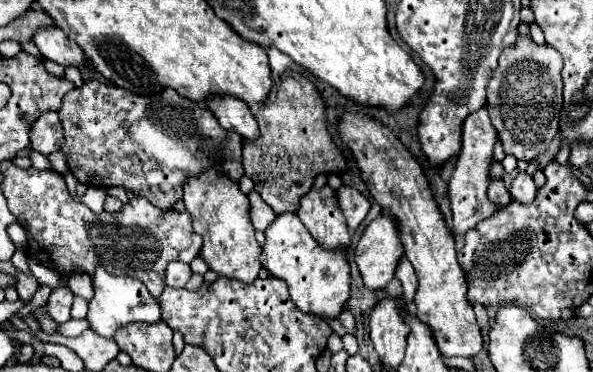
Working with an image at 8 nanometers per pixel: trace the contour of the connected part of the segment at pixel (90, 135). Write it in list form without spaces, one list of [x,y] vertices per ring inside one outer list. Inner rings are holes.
[[[86,80],[80,88],[64,96],[58,114],[66,134],[62,154],[66,156],[70,172],[76,176],[78,182],[86,186],[124,186],[136,196],[144,196],[154,206],[168,210],[182,198],[182,186],[186,184],[186,180],[200,176],[206,168],[216,168],[234,182],[244,176],[240,134],[224,130],[208,108],[180,96],[172,88],[166,88],[154,96],[140,96],[114,84]]]

